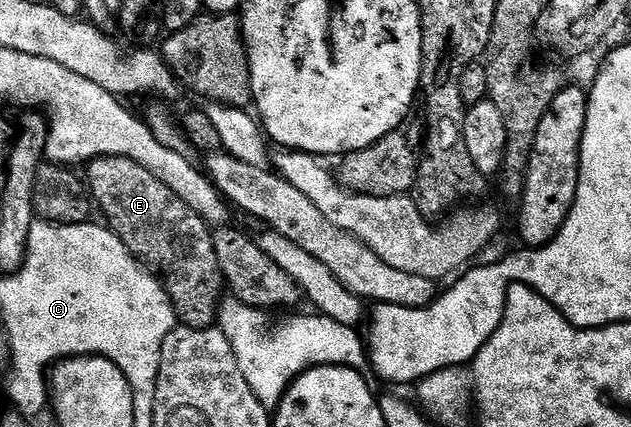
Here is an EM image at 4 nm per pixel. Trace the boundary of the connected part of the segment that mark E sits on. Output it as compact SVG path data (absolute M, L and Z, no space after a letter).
M106 155L100 159L90 160L86 166L88 167L85 182L101 215L107 218L104 219L106 226L114 231L115 236L131 250L131 254L139 260L140 264L146 265L152 272L161 276L178 318L188 327L216 326L221 306L219 286L222 288L225 280L219 269L213 231L206 220L191 209L177 193L149 173L145 165L129 157Z

